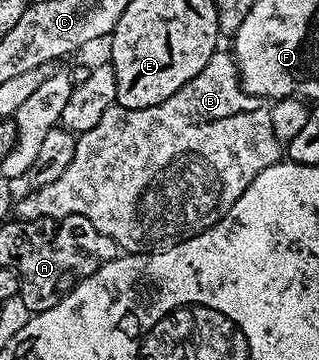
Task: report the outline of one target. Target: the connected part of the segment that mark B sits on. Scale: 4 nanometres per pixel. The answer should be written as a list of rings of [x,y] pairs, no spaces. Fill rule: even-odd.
[[[222,48],[215,50],[212,60],[208,60],[208,64],[204,64],[204,68],[200,68],[200,72],[196,72],[196,76],[192,76],[192,80],[188,80],[188,84],[184,84],[184,88],[172,92],[172,96],[168,96],[168,100],[164,100],[152,108],[133,110],[117,104],[110,106],[94,128],[77,135],[75,155],[64,172],[56,180],[53,180],[52,184],[31,189],[30,194],[24,195],[19,202],[17,199],[17,217],[22,220],[36,218],[57,220],[73,214],[84,216],[84,220],[92,220],[92,224],[96,224],[96,228],[100,228],[100,232],[104,232],[104,236],[112,236],[112,240],[117,244],[119,251],[128,254],[154,254],[157,250],[167,250],[200,232],[204,232],[212,224],[219,222],[228,212],[228,208],[232,208],[232,204],[236,204],[236,200],[240,200],[244,188],[248,188],[248,184],[252,184],[252,180],[256,180],[256,176],[260,176],[260,172],[264,172],[264,168],[268,168],[273,162],[279,161],[284,154],[276,132],[272,132],[270,106],[263,99],[248,93],[243,88],[242,81],[238,78],[238,63],[235,62],[233,53],[226,51],[225,54],[224,50]]]

